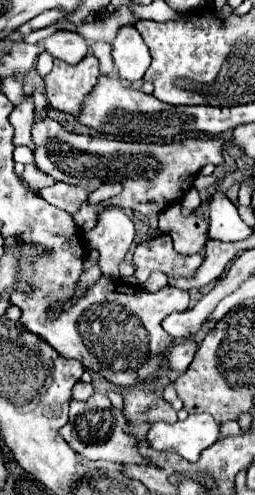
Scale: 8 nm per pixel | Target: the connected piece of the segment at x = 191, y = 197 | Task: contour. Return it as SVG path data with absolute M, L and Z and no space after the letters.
M190 188L190 192L186 192L186 196L182 196L180 200L182 206L190 208L190 210L196 210L200 206L200 196L198 196L198 190L196 188Z

